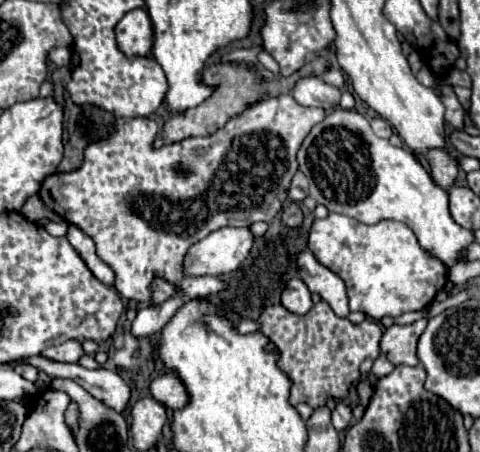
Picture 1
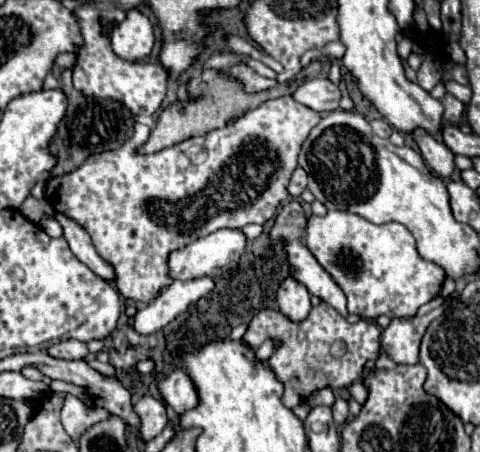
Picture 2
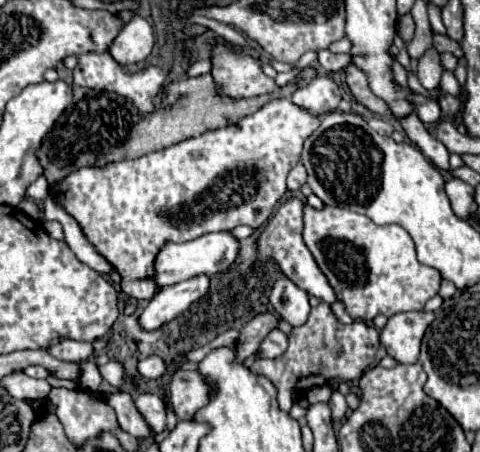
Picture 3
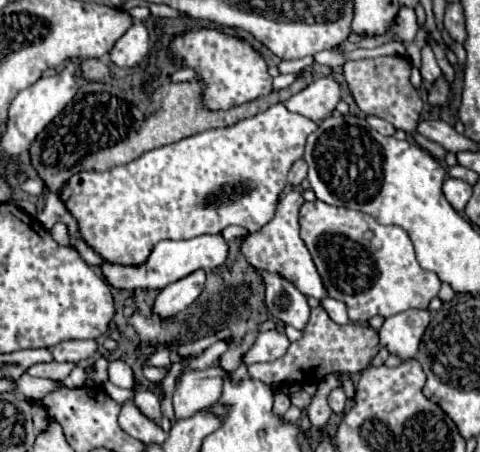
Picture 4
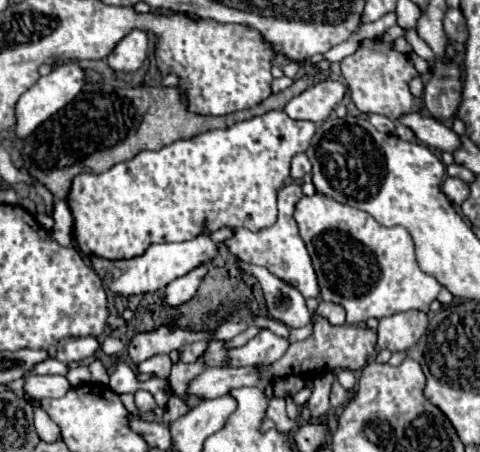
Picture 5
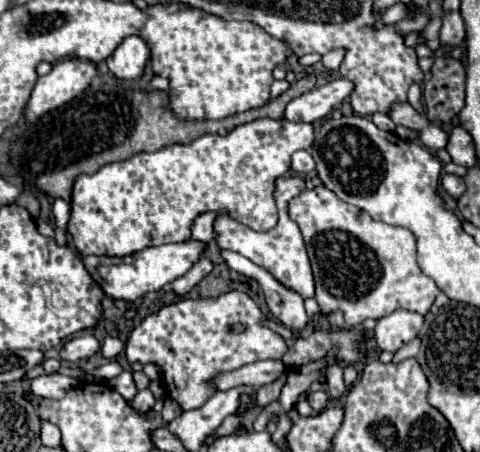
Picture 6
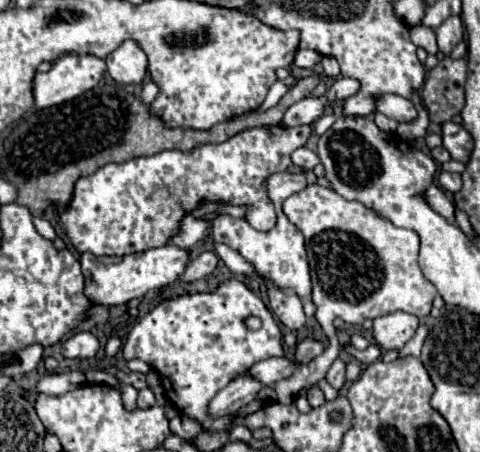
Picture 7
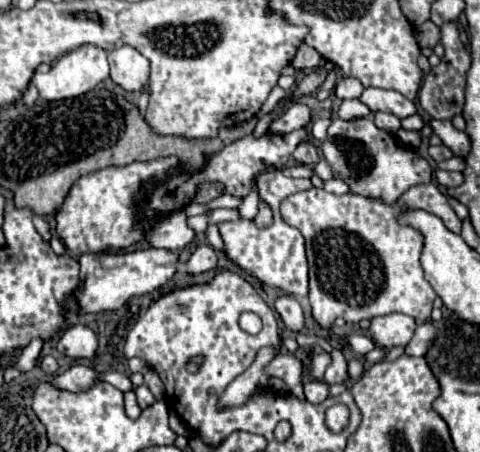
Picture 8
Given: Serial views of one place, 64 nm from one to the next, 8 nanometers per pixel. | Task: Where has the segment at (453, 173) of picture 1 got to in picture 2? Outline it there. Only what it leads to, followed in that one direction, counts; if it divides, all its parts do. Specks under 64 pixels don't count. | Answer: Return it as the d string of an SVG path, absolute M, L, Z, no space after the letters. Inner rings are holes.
M416 130L414 134L414 142L418 144L428 168L440 176L442 180L444 178L450 178L452 172L454 172L454 154L442 144L438 142L436 138L430 138L428 134L424 134L422 130Z

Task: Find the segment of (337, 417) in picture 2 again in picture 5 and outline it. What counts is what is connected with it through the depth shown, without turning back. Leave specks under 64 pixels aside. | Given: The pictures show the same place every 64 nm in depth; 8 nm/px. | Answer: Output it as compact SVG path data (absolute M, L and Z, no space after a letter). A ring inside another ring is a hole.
M336 382L334 386L332 386L332 394L330 394L330 406L332 408L340 408L342 404L344 404L344 400L346 400L346 396L348 396L348 392Z

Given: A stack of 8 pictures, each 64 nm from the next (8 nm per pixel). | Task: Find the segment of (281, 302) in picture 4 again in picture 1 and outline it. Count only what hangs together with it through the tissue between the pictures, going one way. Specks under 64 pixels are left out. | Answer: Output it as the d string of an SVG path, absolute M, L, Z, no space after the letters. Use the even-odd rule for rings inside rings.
M292 278L286 284L286 288L282 292L282 304L284 304L284 308L288 308L294 314L306 314L312 308L310 290L302 282L302 278Z

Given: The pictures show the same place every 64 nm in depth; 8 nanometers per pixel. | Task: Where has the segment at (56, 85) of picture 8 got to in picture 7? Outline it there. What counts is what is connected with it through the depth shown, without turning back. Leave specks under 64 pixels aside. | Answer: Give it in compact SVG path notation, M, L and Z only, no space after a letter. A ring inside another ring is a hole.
M68 54L58 58L46 74L36 74L34 78L34 106L38 110L68 102L86 90L94 88L106 64L96 56Z

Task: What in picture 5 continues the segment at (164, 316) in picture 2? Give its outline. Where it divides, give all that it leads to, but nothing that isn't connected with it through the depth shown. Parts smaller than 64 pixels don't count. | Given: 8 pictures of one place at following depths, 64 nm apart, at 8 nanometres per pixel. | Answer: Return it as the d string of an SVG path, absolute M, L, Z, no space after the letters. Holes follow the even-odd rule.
M206 266L194 268L192 272L188 272L186 276L170 282L164 290L164 298L162 298L162 306L164 308L178 308L182 304L186 304L198 290L202 278L206 276Z

